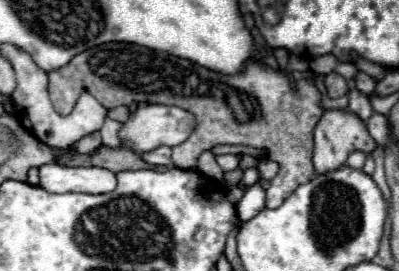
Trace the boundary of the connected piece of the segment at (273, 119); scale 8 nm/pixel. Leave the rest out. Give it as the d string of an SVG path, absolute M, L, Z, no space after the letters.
M108 42L102 46L94 46L78 56L74 56L64 68L58 68L50 72L50 100L52 106L66 114L72 112L74 100L78 98L78 92L86 90L90 92L104 108L116 108L116 106L130 106L132 102L148 102L148 104L168 104L168 106L178 106L194 114L196 118L196 128L190 134L190 138L182 144L182 148L172 148L172 162L174 166L182 170L190 170L196 166L198 156L204 150L210 150L216 144L246 144L252 148L264 148L268 160L278 162L280 172L274 180L270 180L270 186L266 190L266 206L268 208L278 208L300 184L310 182L316 176L316 170L312 166L312 148L314 148L314 126L324 114L322 108L322 96L316 84L308 78L298 80L298 88L292 88L292 82L286 74L276 74L270 66L264 62L248 62L246 72L226 76L218 74L214 70L208 70L204 66L198 66L190 60L170 56L160 52L160 66L154 62L152 54L144 48L138 48L138 44L120 44L120 42Z

